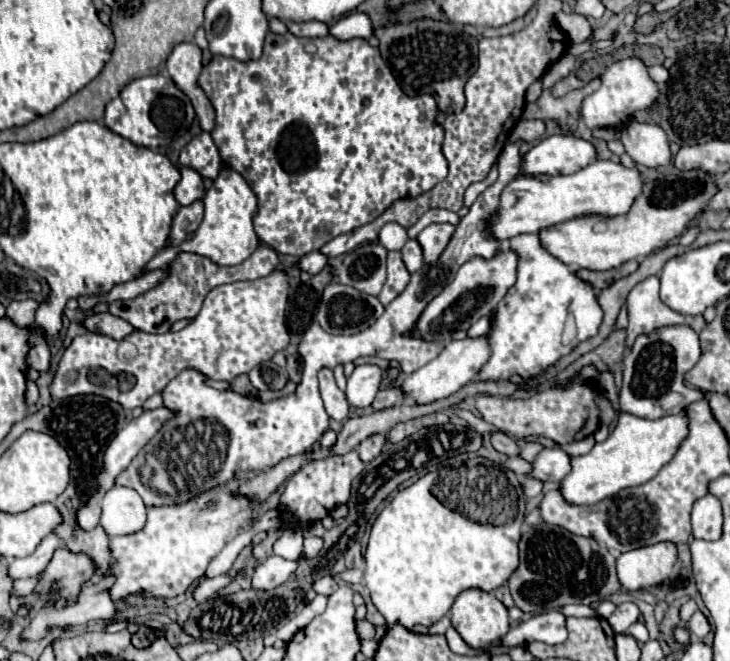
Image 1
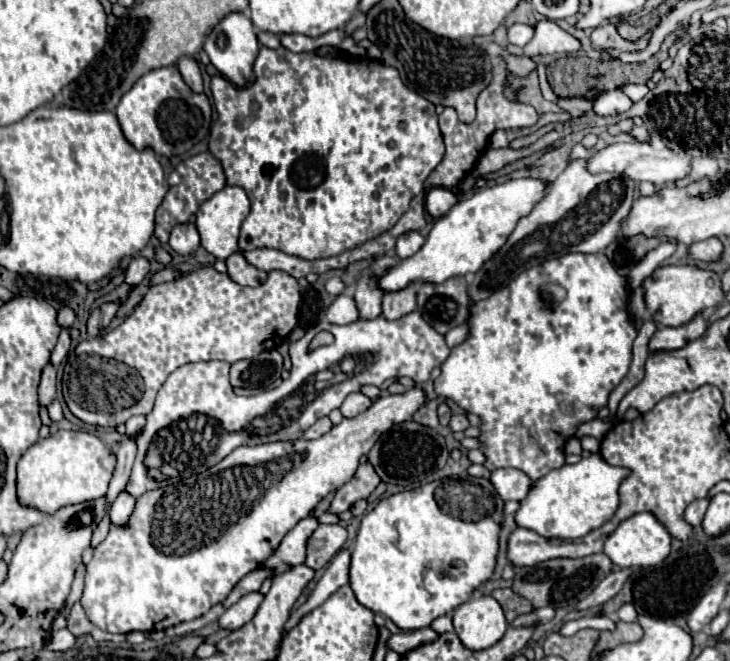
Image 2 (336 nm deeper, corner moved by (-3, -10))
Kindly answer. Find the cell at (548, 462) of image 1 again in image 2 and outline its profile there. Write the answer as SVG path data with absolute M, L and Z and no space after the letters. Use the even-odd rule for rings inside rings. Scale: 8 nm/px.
M498 468L490 476L496 492L504 500L524 500L530 494L530 488L534 486L534 480L526 476L524 472L518 472L518 468Z

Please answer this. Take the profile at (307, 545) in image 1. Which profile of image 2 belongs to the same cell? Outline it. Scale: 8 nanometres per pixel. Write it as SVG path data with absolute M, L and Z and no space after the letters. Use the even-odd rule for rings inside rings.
M320 524L308 540L306 566L312 570L324 568L334 558L334 554L344 546L344 542L346 542L346 530L340 524L332 526Z

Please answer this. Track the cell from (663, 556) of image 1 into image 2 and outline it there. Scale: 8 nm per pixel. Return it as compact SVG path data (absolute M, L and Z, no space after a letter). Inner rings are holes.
M640 512L624 520L604 542L604 554L618 566L618 568L648 568L658 566L670 554L672 536L666 528L648 512Z

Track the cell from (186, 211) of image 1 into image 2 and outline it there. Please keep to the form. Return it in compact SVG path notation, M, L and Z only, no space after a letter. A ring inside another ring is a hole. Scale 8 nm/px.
M134 256L126 270L126 282L132 286L138 286L148 272L150 272L150 262L144 256Z

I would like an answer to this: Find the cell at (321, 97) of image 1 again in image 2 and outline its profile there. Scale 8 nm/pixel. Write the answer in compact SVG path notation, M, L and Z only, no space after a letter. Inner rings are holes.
M262 46L254 62L254 82L248 88L248 94L252 94L252 106L250 106L252 112L248 118L246 118L246 86L240 88L218 74L218 76L212 76L210 90L218 112L218 120L212 126L210 152L222 162L228 184L244 188L252 202L252 210L248 218L242 222L242 230L240 230L240 250L244 252L254 248L274 248L304 260L316 260L316 258L330 258L330 256L338 256L342 252L354 250L364 242L388 232L406 214L406 210L410 208L410 200L424 188L426 178L444 158L444 140L438 128L438 114L434 110L434 104L422 98L420 94L408 90L400 80L396 68L384 66L382 62L372 60L368 56L352 58L348 54L334 56L334 54L318 54L318 52L294 54L284 46L276 50Z

